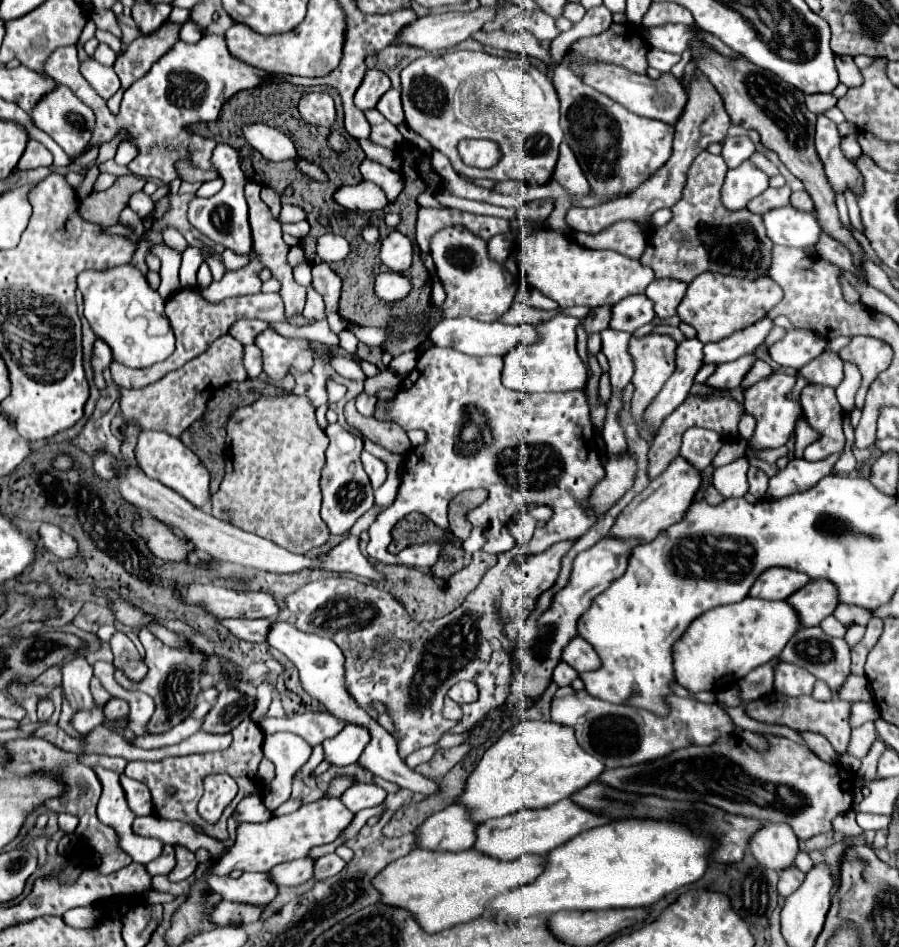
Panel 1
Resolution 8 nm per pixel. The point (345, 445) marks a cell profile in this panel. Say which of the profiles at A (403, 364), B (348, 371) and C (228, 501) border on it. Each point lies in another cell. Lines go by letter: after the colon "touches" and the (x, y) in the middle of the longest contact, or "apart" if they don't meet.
A: apart
B: apart
C: touches (320, 486)

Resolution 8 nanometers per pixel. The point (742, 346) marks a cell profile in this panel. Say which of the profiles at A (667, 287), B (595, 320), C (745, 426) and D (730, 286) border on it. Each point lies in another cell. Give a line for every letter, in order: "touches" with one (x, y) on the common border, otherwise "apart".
A: apart
B: apart
C: apart
D: touches (735, 331)

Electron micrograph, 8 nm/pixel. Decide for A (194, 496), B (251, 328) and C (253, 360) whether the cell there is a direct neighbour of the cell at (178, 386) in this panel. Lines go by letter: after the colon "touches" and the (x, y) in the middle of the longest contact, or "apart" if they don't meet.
A: touches (162, 431)
B: touches (236, 339)
C: touches (242, 363)

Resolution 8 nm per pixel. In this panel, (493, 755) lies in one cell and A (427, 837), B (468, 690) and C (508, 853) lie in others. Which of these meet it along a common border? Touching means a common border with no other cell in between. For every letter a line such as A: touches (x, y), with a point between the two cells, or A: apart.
A: touches (471, 812)
B: apart
C: touches (524, 808)

